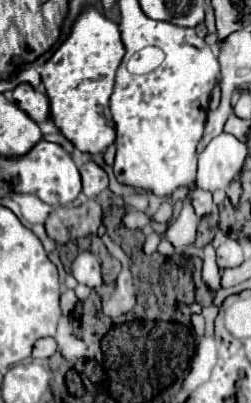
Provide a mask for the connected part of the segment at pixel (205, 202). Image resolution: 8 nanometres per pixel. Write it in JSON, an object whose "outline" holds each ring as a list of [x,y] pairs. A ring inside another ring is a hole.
{"outline":[[[193,189],[191,203],[193,203],[193,209],[195,209],[195,213],[197,213],[199,217],[211,213],[211,209],[213,209],[211,193],[209,193],[209,191],[203,191],[203,189]]]}

